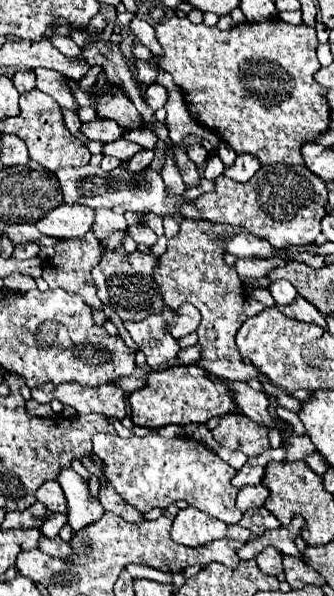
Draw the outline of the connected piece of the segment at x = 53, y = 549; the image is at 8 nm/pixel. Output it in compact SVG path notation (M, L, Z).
M41 535L41 539L39 539L39 549L41 549L43 553L47 553L47 555L55 555L55 557L61 557L61 559L65 559L65 557L71 553L69 545L67 545L65 541L61 541L61 537L49 539L49 537Z

